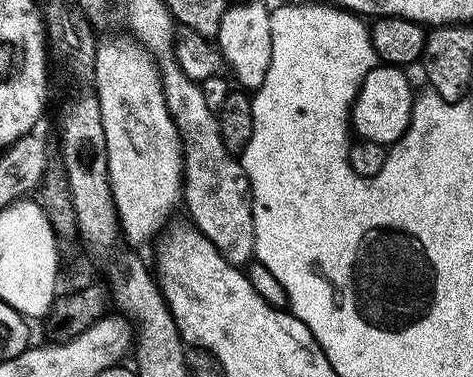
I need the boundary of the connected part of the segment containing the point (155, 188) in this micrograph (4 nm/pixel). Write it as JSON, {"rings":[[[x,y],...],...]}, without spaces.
{"rings":[[[106,41],[95,51],[95,81],[93,92],[98,99],[104,143],[108,157],[108,179],[114,206],[118,212],[120,233],[134,245],[142,245],[159,236],[171,220],[174,208],[182,201],[182,148],[178,139],[178,128],[170,117],[162,93],[162,82],[158,69],[149,53],[137,43]]]}

